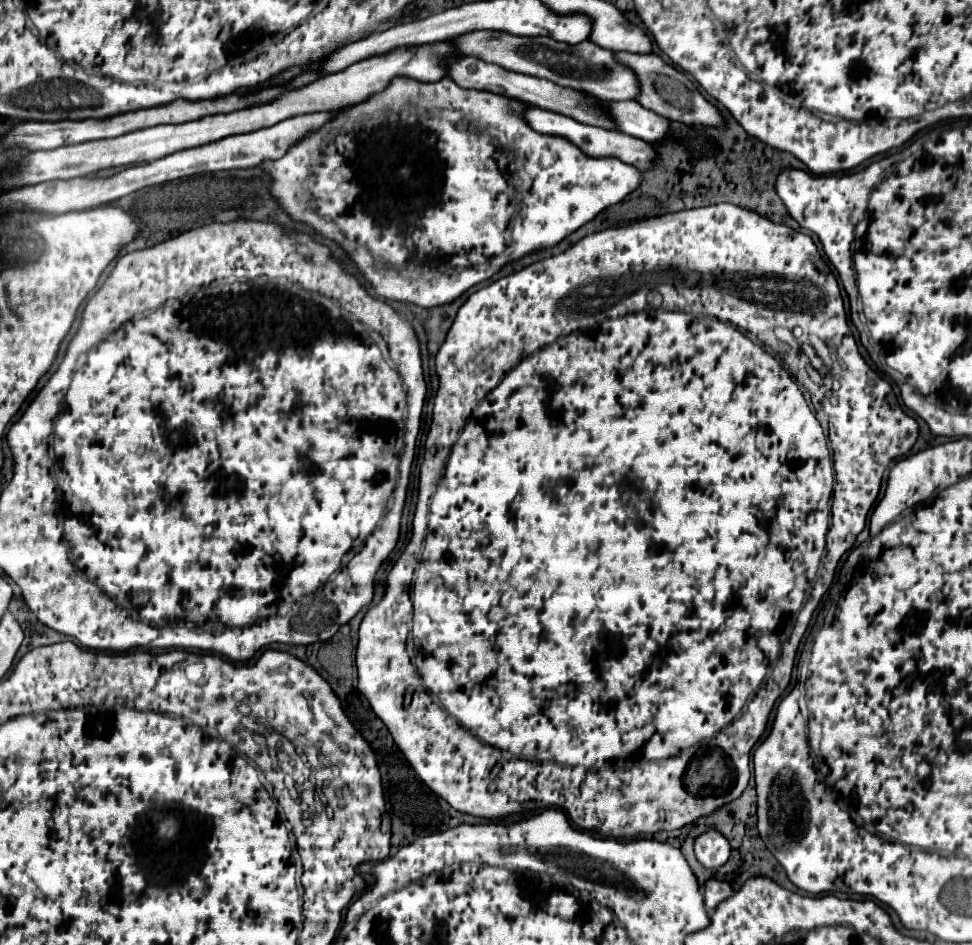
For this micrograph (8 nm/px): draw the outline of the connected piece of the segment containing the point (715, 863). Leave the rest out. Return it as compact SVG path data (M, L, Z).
M708 828L694 840L694 854L702 866L716 872L730 858L730 844L716 828Z

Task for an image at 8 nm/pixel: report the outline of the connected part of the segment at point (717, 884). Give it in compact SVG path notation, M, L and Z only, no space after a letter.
M710 878L704 886L704 898L706 898L706 906L710 910L716 910L716 906L726 900L728 896L732 896L732 886L728 882L722 882L722 880L716 880L716 878Z

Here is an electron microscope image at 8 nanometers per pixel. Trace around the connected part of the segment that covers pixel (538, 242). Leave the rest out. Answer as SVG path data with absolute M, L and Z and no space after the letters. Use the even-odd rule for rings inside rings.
M398 76L398 78L394 78L382 92L376 92L376 94L368 96L364 102L360 102L360 104L356 104L356 106L342 108L340 114L336 114L336 118L334 118L332 122L328 122L328 124L324 124L320 130L314 130L312 134L304 136L298 144L290 146L290 150L288 150L280 160L264 160L258 168L264 170L264 172L272 178L270 194L272 194L272 198L274 198L278 204L282 202L286 214L288 214L294 222L304 223L307 227L312 227L316 234L319 235L320 232L325 238L335 241L344 251L349 253L351 259L357 266L359 274L363 276L366 282L371 284L378 297L381 297L384 300L410 302L410 304L416 304L416 306L420 306L420 308L436 308L436 306L444 306L444 304L454 302L454 300L460 298L468 288L472 288L474 284L488 280L504 265L508 264L508 262L521 259L532 252L538 252L538 250L546 250L546 248L556 246L556 244L562 242L566 236L570 236L572 232L576 232L580 226L584 226L586 222L590 222L592 218L596 218L602 210L614 206L614 204L618 204L618 202L622 202L622 200L624 200L632 190L636 190L636 188L640 186L640 182L642 182L642 172L640 172L638 168L630 166L630 164L624 164L624 162L618 160L618 158L592 158L592 156L584 154L576 144L572 144L572 142L566 140L566 138L548 136L548 134L538 134L538 132L534 132L534 130L524 122L524 110L526 110L524 102L518 102L518 100L512 100L512 98L506 98L506 96L500 96L500 94L492 94L492 92L464 90L464 88L456 86L450 78L444 78L444 80L434 82L434 84L420 84L420 82L412 80L412 78ZM436 108L448 108L448 110L454 108L454 110L460 110L463 114L463 118L460 122L444 120L444 118L438 114ZM474 124L484 124L484 128L492 128L492 132L496 132L496 136L500 136L500 142L498 142L498 138L496 138L490 130L476 130ZM502 149L516 150L520 159L524 160L524 170L526 170L526 174L532 178L532 188L530 188L528 194L524 194L521 208L513 217L512 214L518 210L518 200L516 200L514 188L518 188L518 186L522 184L522 178L520 178L520 170L518 170L518 156L516 156L514 152L508 152L508 150ZM364 170L366 170L366 202L364 202ZM302 186L308 188L308 192L310 192L310 194L306 196L308 200L298 200L298 198L296 198L296 192L298 192ZM410 256L428 258L428 260L430 260L428 264L430 264L432 268L438 270L438 268L444 266L444 268L450 268L450 272L448 272L448 276L440 276L440 280L426 280L426 282L408 282L408 280L400 280L400 274L397 275L397 272L404 270L404 262L406 262Z

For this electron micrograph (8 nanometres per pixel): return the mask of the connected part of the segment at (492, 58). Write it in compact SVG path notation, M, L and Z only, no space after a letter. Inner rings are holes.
M470 32L456 38L458 50L466 56L476 56L480 60L498 64L512 72L522 72L536 78L546 78L558 86L568 86L576 90L584 90L600 100L636 100L640 94L640 82L636 80L636 72L616 60L610 50L596 46L586 40L580 44L556 42L552 38L524 38L524 36L504 36L500 32Z

